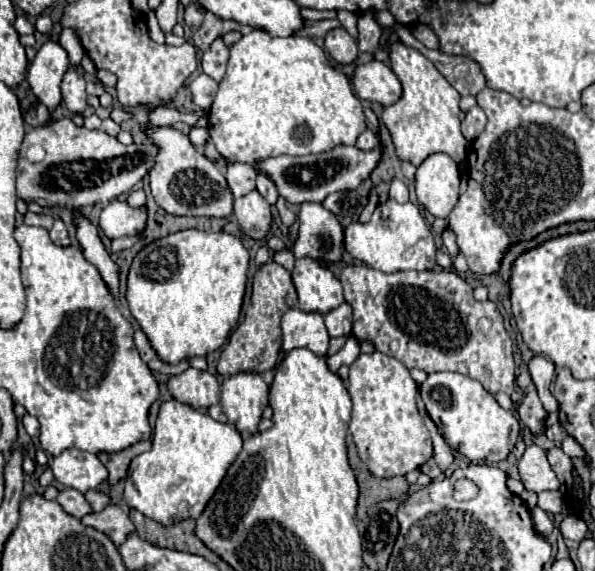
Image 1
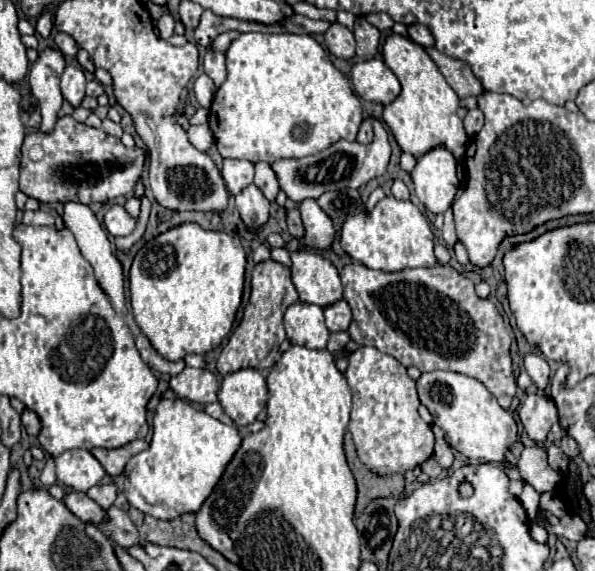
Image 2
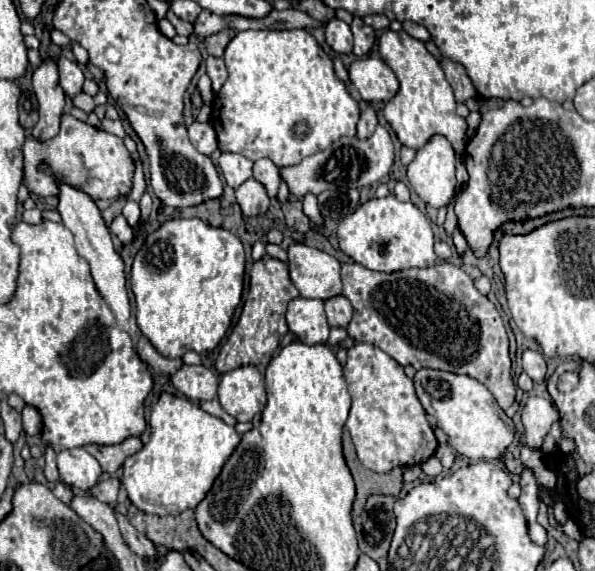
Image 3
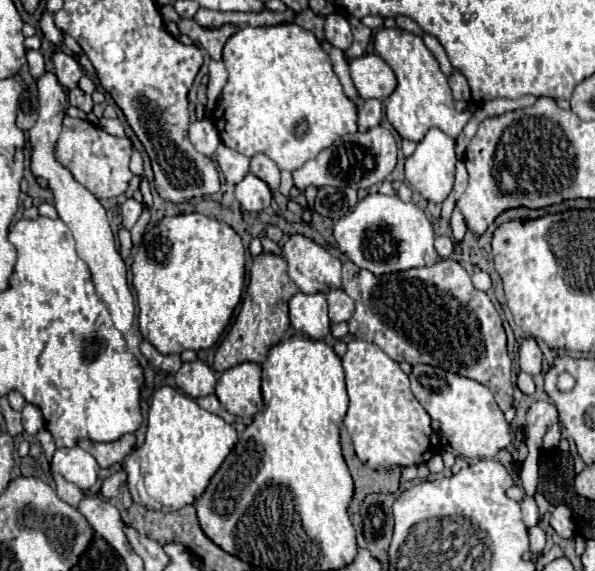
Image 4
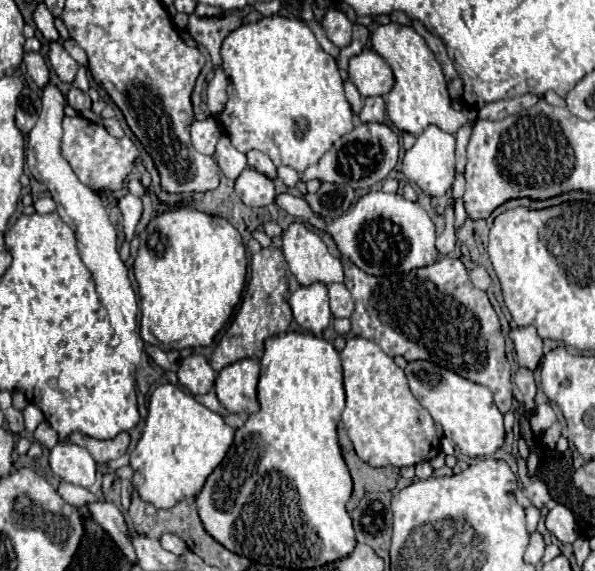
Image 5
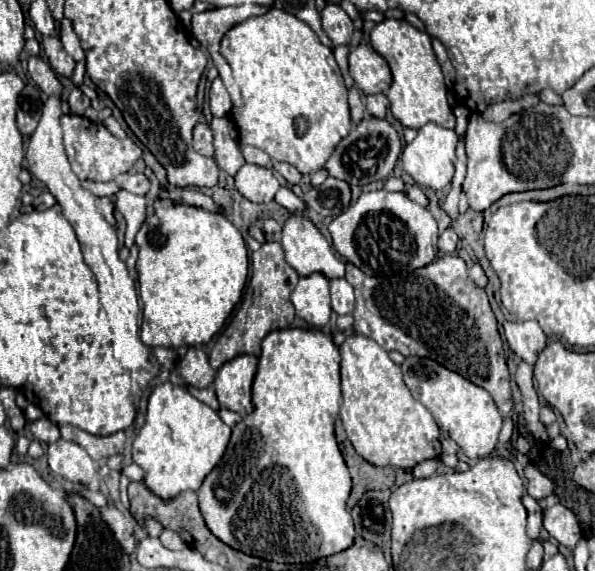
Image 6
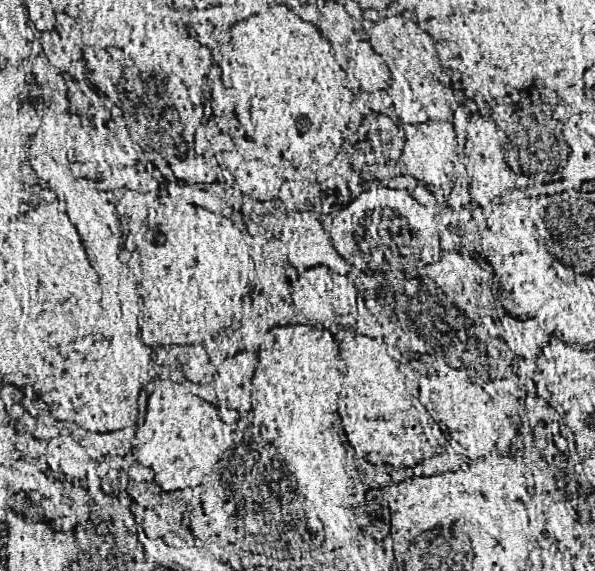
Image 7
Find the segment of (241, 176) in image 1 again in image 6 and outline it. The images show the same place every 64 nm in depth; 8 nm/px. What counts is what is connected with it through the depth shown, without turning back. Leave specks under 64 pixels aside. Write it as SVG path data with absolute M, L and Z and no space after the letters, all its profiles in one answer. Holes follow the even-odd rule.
M212 118L210 128L214 132L214 160L218 162L218 166L234 176L242 166L244 166L244 158L238 150L238 144L234 142L234 138L228 132L228 120L226 118Z

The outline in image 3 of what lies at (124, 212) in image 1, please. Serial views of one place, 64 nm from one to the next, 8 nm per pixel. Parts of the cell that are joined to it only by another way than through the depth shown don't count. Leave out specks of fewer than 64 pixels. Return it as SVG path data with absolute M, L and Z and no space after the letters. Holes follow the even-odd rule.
M118 216L110 224L110 232L114 232L124 246L130 246L132 244L132 226L128 226L128 222L124 220L124 216Z

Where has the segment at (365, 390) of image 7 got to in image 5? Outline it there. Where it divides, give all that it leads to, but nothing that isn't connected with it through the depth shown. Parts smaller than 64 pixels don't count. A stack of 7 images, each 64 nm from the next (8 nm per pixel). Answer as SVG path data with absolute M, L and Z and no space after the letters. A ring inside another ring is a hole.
M360 336L346 340L340 358L346 390L342 422L356 454L370 466L402 468L432 460L440 452L440 438L430 412L412 396L404 370L376 342Z

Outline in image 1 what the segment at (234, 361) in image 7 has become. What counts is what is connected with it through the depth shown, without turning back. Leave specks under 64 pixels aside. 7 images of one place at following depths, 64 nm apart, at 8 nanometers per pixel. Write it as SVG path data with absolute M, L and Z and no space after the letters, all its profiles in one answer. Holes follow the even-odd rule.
M238 372L222 382L220 406L236 430L256 432L262 410L268 406L268 386L256 372Z

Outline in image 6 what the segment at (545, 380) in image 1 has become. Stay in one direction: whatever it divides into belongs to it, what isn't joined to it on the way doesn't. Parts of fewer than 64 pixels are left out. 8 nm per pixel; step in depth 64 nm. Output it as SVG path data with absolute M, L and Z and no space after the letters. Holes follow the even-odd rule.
M536 320L504 322L504 334L512 352L528 364L534 364L546 346L546 336Z

